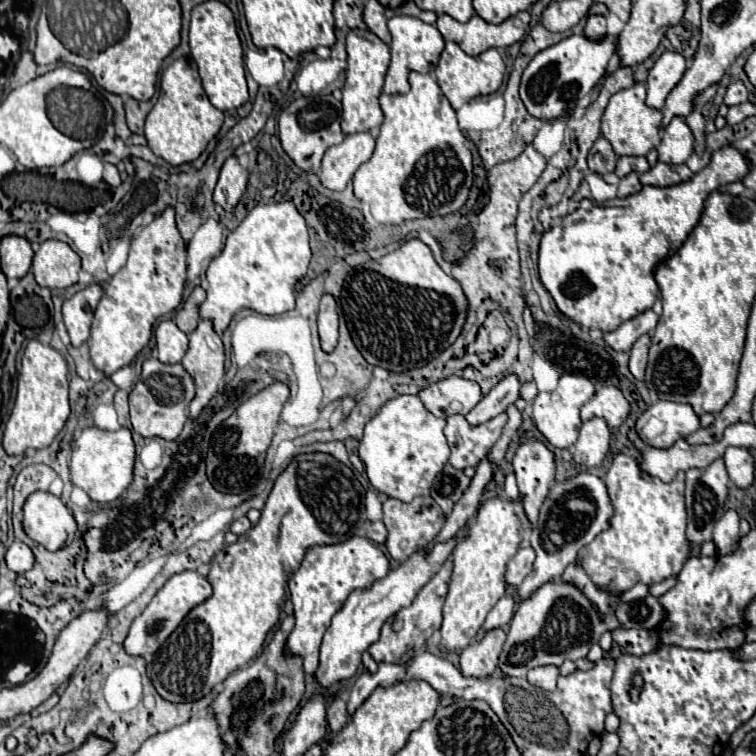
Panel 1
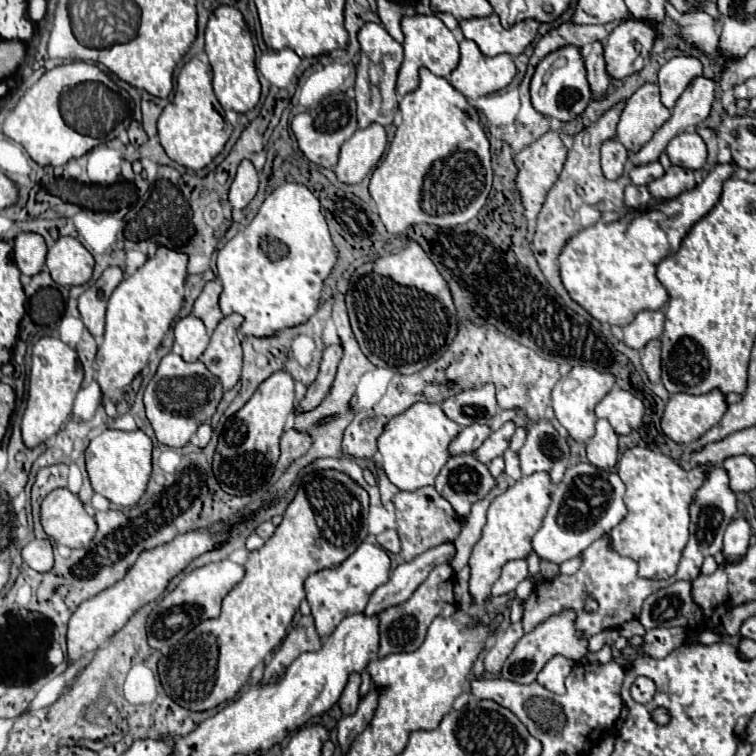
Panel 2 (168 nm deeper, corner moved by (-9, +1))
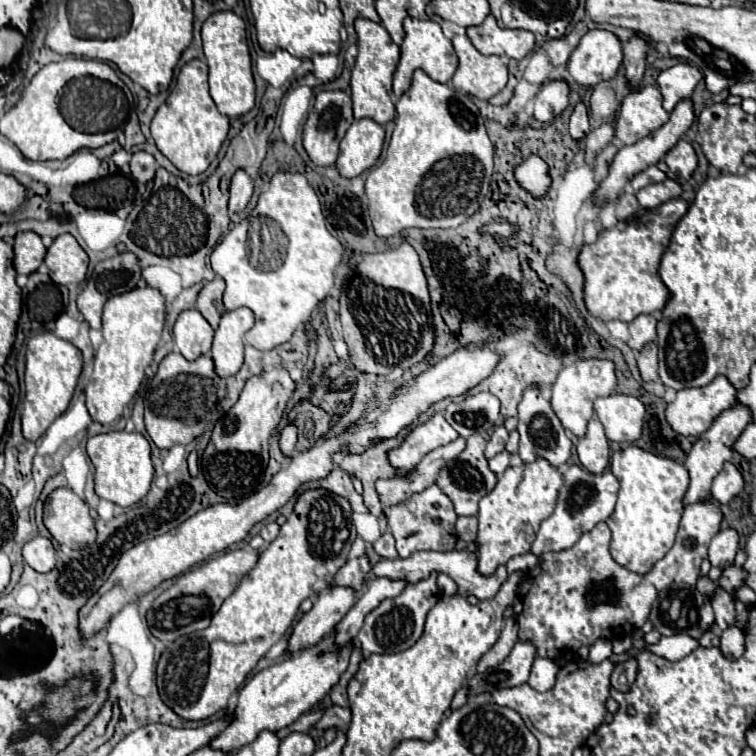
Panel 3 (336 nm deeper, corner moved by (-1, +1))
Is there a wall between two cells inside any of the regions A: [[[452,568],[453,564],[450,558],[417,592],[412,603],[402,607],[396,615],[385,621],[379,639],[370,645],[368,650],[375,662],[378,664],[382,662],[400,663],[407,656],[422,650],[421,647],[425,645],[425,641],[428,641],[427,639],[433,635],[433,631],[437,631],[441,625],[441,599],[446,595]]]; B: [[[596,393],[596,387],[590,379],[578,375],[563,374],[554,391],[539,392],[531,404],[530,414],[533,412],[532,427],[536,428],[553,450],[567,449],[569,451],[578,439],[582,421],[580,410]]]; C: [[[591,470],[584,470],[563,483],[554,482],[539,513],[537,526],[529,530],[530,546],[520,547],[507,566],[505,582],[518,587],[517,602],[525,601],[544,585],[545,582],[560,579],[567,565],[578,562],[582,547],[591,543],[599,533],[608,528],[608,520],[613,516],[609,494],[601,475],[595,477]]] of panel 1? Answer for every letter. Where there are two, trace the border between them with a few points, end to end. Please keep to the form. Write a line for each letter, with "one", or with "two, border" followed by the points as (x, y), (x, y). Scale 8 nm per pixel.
A: one
B: one
C: two, border (530, 545), (535, 554), (532, 569), (518, 586)

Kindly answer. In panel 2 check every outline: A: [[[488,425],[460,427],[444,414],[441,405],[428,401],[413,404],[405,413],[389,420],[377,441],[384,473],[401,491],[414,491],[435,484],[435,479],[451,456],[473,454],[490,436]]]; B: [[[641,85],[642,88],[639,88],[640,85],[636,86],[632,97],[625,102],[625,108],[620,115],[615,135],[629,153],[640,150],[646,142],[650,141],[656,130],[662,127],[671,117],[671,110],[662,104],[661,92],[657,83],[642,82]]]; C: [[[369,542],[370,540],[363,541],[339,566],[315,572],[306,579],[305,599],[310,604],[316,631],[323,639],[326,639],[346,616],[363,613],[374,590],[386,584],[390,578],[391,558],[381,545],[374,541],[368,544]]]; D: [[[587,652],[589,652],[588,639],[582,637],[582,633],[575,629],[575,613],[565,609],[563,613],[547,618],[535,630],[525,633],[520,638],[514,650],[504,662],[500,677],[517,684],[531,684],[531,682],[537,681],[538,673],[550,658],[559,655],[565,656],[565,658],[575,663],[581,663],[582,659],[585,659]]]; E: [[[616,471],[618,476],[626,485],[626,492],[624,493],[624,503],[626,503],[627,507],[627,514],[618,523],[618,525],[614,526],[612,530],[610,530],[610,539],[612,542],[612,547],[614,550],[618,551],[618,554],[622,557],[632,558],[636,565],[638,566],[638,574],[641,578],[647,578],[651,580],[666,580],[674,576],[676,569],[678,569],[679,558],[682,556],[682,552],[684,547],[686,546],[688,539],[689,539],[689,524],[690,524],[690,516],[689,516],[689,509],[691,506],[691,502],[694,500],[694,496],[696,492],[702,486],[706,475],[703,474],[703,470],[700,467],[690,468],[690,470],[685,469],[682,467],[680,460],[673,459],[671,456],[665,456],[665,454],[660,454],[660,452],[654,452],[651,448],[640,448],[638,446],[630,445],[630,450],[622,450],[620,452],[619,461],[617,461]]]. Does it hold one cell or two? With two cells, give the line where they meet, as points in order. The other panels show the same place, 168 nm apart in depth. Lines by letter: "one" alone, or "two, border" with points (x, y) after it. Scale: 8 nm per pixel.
A: two, border (461, 427), (447, 446), (446, 452), (450, 456)
B: one
C: one
D: one
E: one

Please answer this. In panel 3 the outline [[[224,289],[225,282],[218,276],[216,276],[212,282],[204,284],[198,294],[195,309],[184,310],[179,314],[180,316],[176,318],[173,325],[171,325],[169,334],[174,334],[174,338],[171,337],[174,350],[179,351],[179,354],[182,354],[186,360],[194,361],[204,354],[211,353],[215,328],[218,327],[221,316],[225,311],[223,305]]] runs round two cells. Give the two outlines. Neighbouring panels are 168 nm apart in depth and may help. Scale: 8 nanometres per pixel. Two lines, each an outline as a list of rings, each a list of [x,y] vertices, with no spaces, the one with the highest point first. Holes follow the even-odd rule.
[[[216,276],[212,282],[204,284],[202,290],[198,294],[195,310],[198,310],[205,320],[210,323],[210,326],[215,329],[224,314],[223,292],[225,282],[222,278]]]
[[[195,309],[184,310],[171,325],[170,335],[174,350],[179,351],[188,361],[211,353],[215,329]]]

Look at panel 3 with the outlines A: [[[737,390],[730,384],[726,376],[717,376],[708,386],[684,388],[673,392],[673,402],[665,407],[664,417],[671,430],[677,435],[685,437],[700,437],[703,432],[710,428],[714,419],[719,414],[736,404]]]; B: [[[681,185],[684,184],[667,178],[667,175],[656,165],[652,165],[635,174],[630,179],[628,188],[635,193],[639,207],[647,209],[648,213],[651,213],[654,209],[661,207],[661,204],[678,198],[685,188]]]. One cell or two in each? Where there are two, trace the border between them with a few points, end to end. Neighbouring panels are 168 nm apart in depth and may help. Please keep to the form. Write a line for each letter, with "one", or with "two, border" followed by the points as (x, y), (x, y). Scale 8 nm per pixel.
A: one
B: two, border (666, 178), (645, 185), (634, 192)

